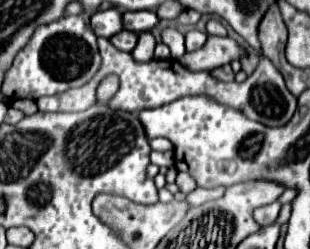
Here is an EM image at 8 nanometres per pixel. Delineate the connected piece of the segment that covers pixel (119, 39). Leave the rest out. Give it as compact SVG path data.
M122 30L120 34L114 34L112 38L112 44L124 52L132 52L134 46L138 42L138 34L136 32L130 32L130 30Z

